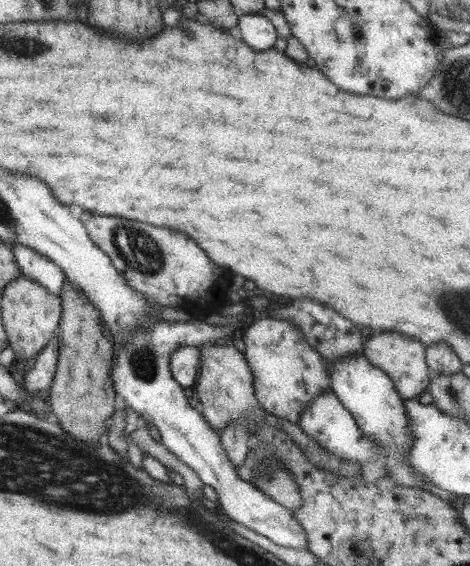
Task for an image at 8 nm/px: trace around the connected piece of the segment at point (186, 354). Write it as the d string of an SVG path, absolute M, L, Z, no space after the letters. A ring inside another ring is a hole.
M188 344L175 349L175 352L171 353L169 364L171 376L180 387L193 386L198 375L198 347L196 344Z

